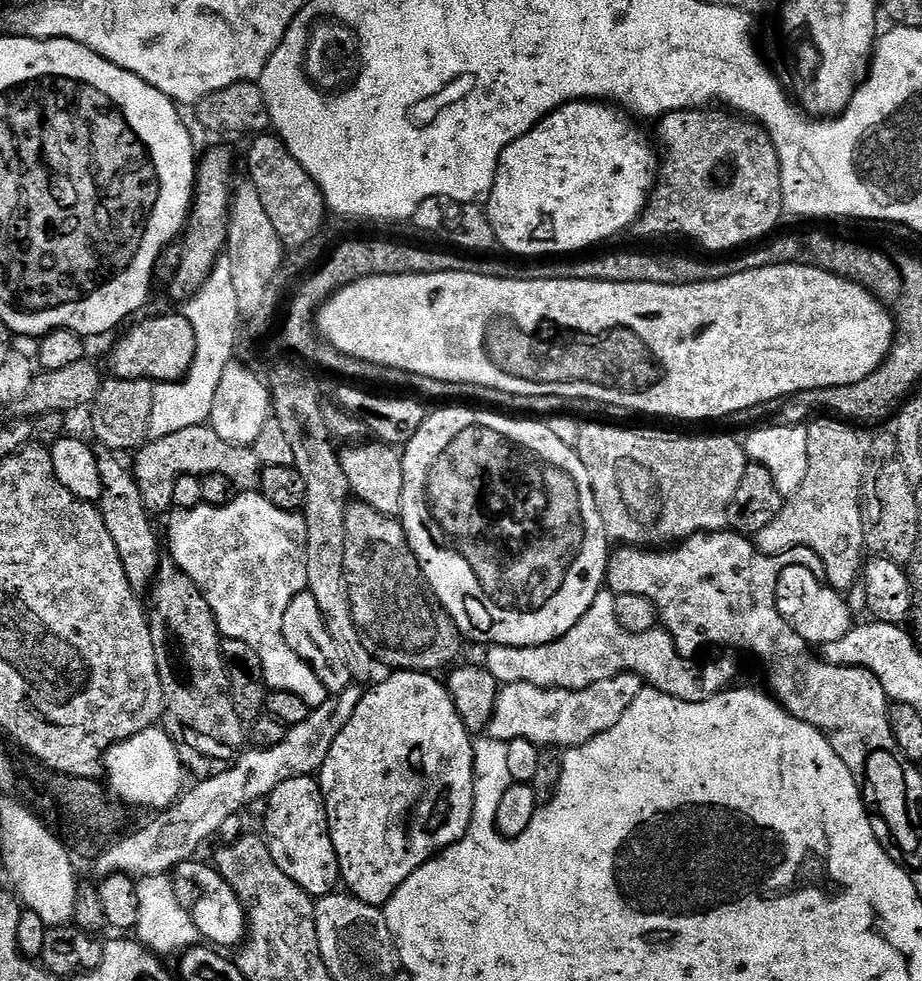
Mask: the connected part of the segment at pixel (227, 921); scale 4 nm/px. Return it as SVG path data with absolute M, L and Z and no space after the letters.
M200 858L182 862L173 868L170 879L174 886L174 894L182 907L190 909L194 926L198 926L201 937L209 945L220 950L235 949L244 943L248 931L248 920L244 916L244 907L238 902L234 890L216 872L211 863L203 864Z

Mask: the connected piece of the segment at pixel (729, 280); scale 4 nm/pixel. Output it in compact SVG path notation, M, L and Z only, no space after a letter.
M771 264L765 268L755 268L739 272L733 276L722 278L718 282L702 282L690 286L662 286L661 284L627 284L626 282L594 282L593 280L507 280L506 278L494 278L483 276L480 272L431 272L430 274L406 274L405 276L364 276L361 280L355 280L353 284L347 284L332 293L314 313L314 328L319 339L327 344L333 352L341 352L355 360L361 360L367 364L377 364L383 368L402 370L410 374L418 374L422 378L430 378L447 384L473 384L474 386L490 386L490 390L502 390L506 394L518 394L519 396L557 396L558 398L594 398L594 402L611 402L614 406L622 406L629 414L645 412L648 416L669 416L672 420L720 420L731 418L738 410L753 408L759 404L765 404L771 400L777 400L783 396L793 396L806 390L822 390L823 388L837 388L838 386L850 386L854 382L862 382L870 374L878 370L878 366L884 364L884 359L890 354L892 343L896 340L896 320L888 313L889 305L880 300L870 290L866 290L853 280L842 278L833 272L827 272L814 266L805 264Z

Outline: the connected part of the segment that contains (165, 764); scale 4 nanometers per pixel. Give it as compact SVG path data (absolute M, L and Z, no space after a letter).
M160 726L147 728L126 738L121 744L115 744L104 755L102 768L106 776L108 772L106 784L111 795L125 805L133 804L136 808L163 810L169 808L182 791L180 785L182 765L176 747L167 732Z

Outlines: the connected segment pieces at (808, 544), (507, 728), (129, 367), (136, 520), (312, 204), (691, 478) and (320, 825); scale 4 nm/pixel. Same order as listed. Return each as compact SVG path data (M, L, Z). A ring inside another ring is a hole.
M816 418L807 425L806 438L806 482L794 495L787 497L784 509L754 538L754 543L761 552L768 556L784 556L794 548L809 548L818 554L824 567L822 576L828 587L835 588L844 594L857 587L862 576L862 565L865 563L866 549L864 547L864 527L862 526L862 510L860 509L860 495L864 489L864 478L870 466L869 449L860 441L851 423L840 418Z
M633 672L606 678L606 682L594 682L594 686L586 686L582 690L535 688L526 682L505 684L499 689L497 701L494 702L486 736L493 742L525 739L544 750L577 748L590 742L590 738L598 738L598 734L610 730L610 726L614 726L614 722L630 710L630 702L634 702L645 687L644 681Z
M184 315L152 316L136 324L108 356L109 377L115 379L142 379L153 382L181 381L191 370L195 358L194 327Z
M101 446L95 451L98 474L102 477L102 494L98 507L106 522L106 530L110 530L114 546L118 546L118 558L122 558L122 570L126 570L126 578L130 578L130 586L137 594L147 593L151 589L152 581L156 579L162 559L162 542L156 538L152 526L153 517L146 510L146 502L142 502L142 490L138 490L136 475L131 467L127 463L123 464L115 451Z
M256 134L251 137L252 145L248 148L247 179L258 190L258 198L262 198L262 206L266 209L274 230L278 230L278 238L285 249L300 248L308 244L320 232L324 224L326 205L320 188L306 174L302 162L290 154L290 150L275 134Z
M584 422L574 439L576 453L590 474L594 502L609 541L630 548L663 549L699 532L728 528L728 507L749 464L743 443L732 436L679 436L656 428L628 428Z
M312 776L290 778L269 794L264 806L262 839L268 845L270 858L278 862L278 870L282 870L282 874L286 874L286 878L290 878L308 896L319 898L335 893L342 884L340 867L334 842L328 833L328 812L324 809L324 795L320 793L319 783Z

